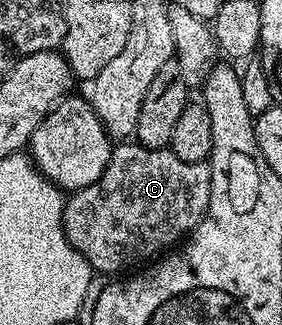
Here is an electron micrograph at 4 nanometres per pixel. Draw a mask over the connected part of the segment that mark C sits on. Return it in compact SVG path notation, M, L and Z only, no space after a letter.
M138 142L116 143L101 178L66 197L63 206L65 238L88 260L96 273L115 272L138 260L150 261L164 250L178 245L197 227L209 206L210 185L210 163L181 162L167 148L146 148Z

